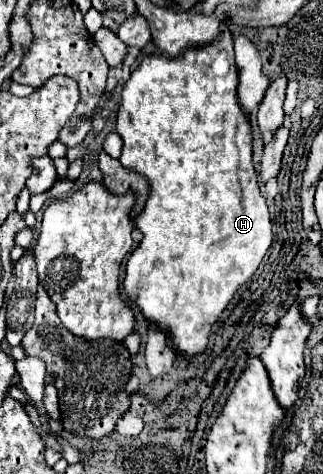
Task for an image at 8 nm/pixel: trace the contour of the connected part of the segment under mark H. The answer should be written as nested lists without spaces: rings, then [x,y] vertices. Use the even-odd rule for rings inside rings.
[[[224,35],[224,39],[218,39],[210,45],[204,47],[190,47],[178,57],[164,57],[160,53],[148,55],[142,59],[142,63],[132,71],[130,79],[122,87],[122,101],[118,107],[118,117],[116,117],[116,133],[122,137],[124,147],[120,155],[120,163],[126,169],[142,173],[150,181],[150,197],[146,201],[144,211],[136,217],[136,227],[142,231],[142,241],[138,247],[132,251],[128,263],[126,263],[126,279],[124,279],[124,291],[126,295],[138,305],[142,315],[156,325],[160,325],[164,331],[168,331],[174,337],[174,345],[182,355],[194,357],[204,353],[208,345],[208,337],[212,331],[212,325],[218,321],[230,299],[234,297],[236,289],[244,285],[258,269],[262,257],[266,255],[270,243],[272,243],[272,225],[270,225],[270,215],[268,215],[268,205],[266,199],[260,193],[258,187],[258,175],[252,163],[252,127],[248,121],[248,113],[242,109],[238,101],[238,69],[234,63],[234,43],[230,35]]]

